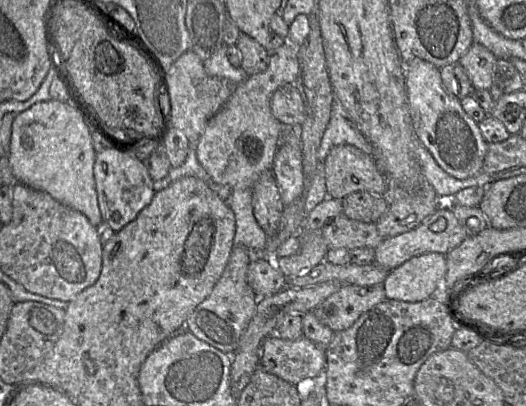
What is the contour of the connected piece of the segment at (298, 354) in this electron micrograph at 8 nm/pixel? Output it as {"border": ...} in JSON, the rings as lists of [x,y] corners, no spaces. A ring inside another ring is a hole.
{"border":[[[273,334],[262,342],[260,365],[270,374],[296,385],[324,370],[325,350],[304,336],[291,341]]]}

